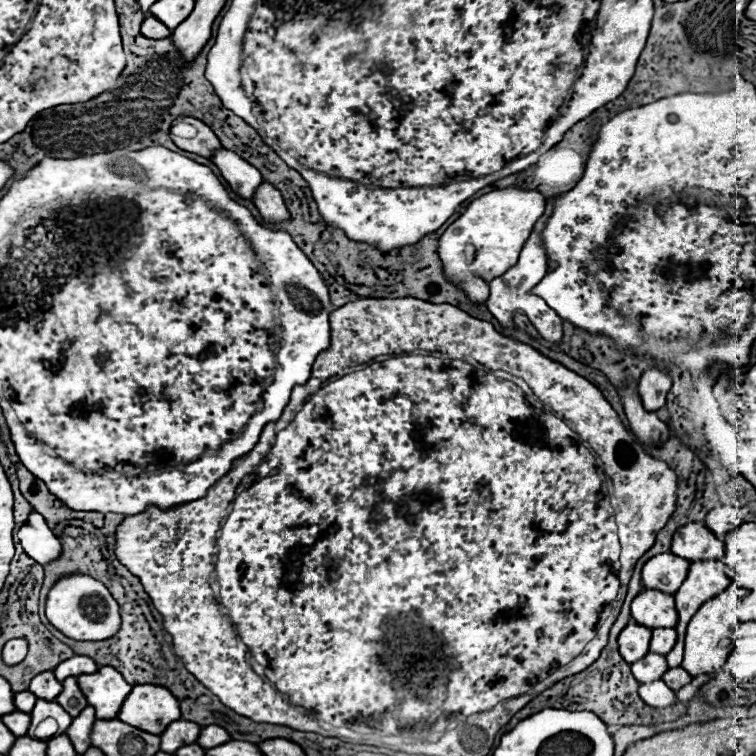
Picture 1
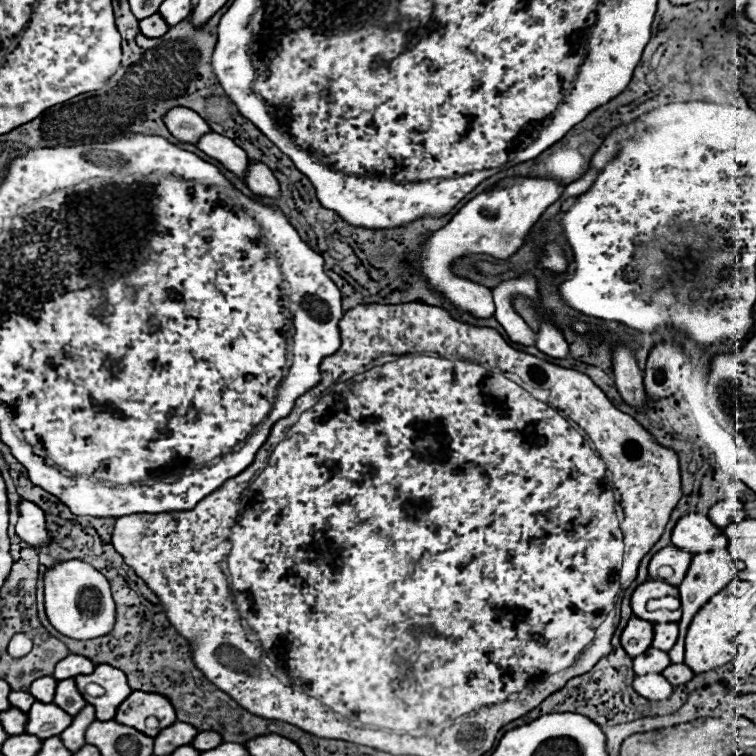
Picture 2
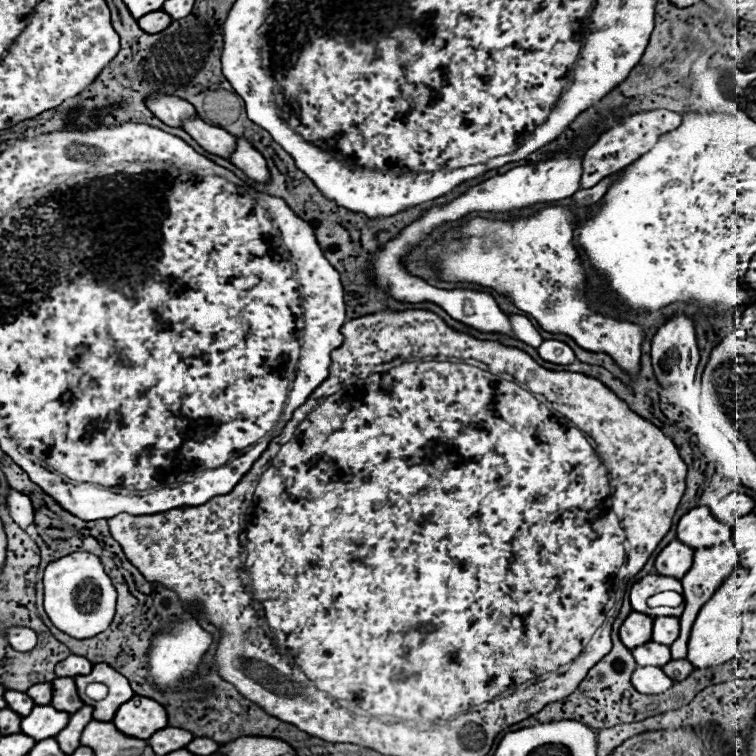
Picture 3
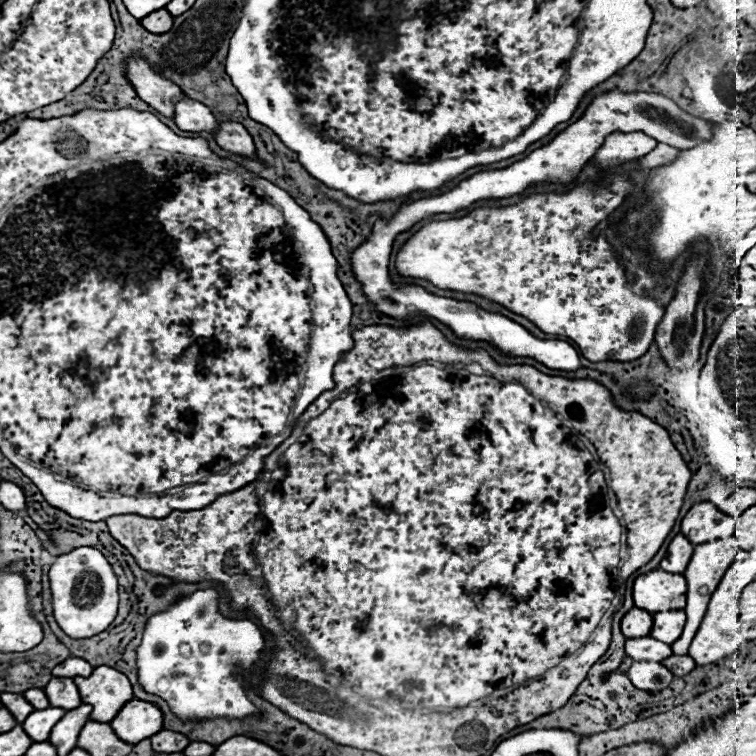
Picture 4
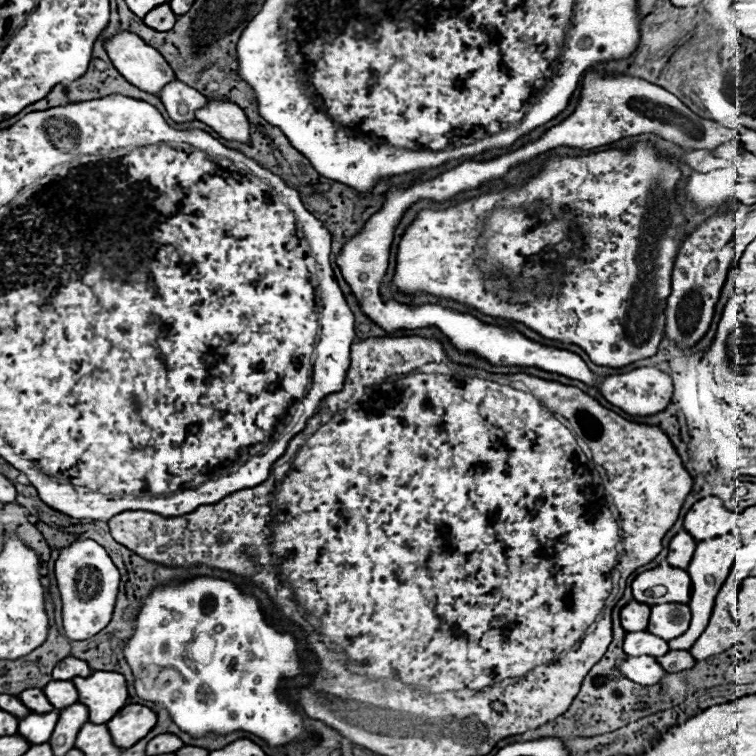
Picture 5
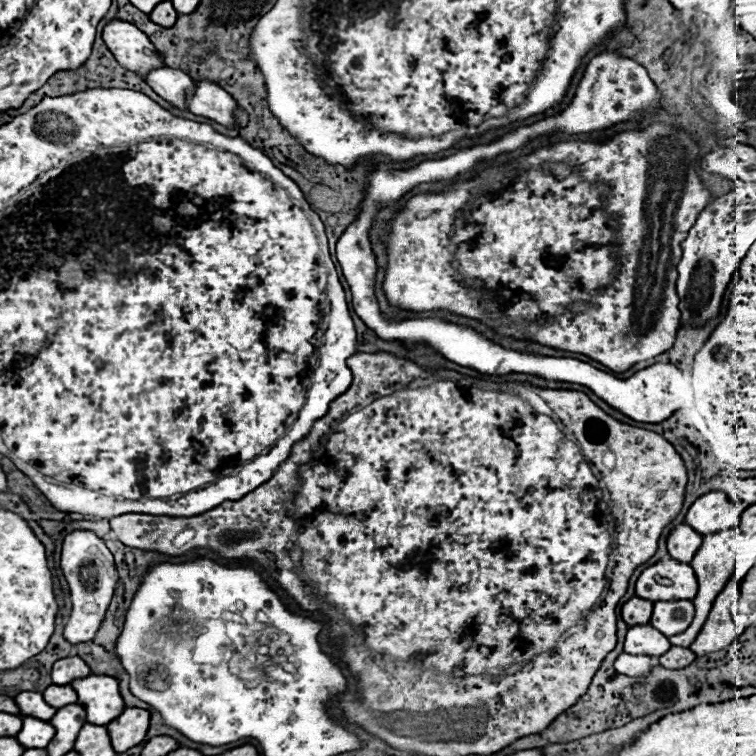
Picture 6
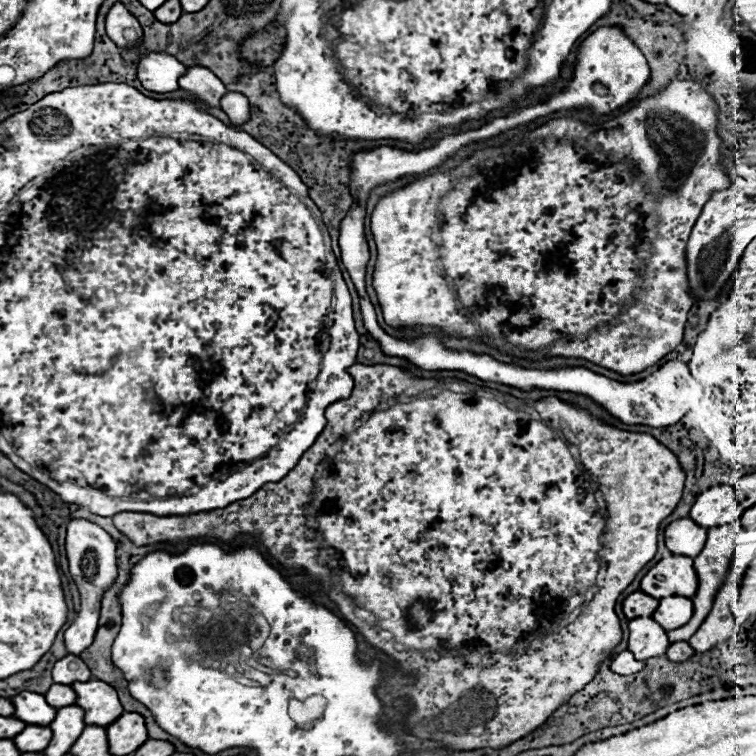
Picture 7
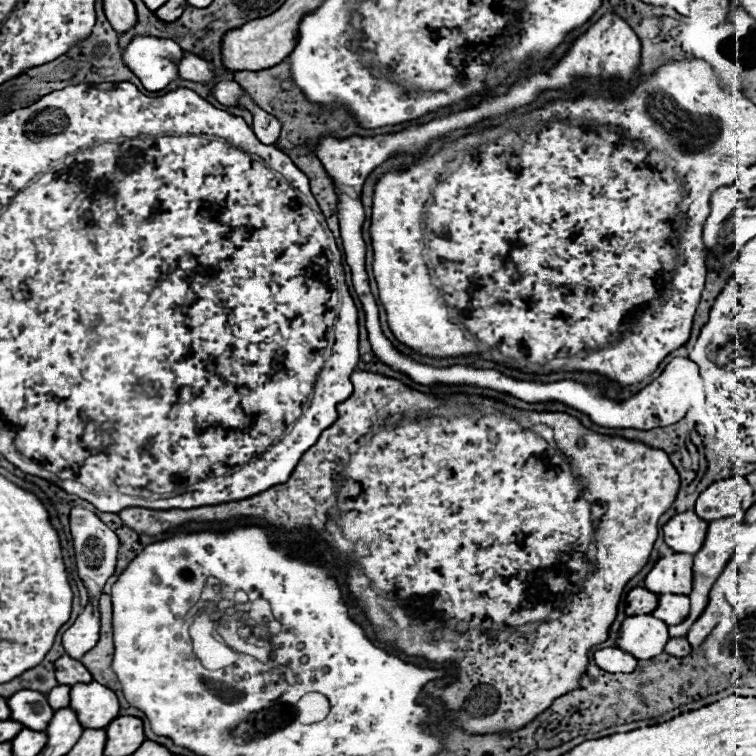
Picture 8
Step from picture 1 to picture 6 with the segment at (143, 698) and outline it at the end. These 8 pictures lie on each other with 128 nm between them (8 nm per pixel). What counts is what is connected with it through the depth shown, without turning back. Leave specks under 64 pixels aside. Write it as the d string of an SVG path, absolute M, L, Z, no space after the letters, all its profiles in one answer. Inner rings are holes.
M126 708L116 720L112 720L106 728L110 730L112 746L118 754L122 750L130 750L138 746L148 730L150 724L150 712L144 708Z

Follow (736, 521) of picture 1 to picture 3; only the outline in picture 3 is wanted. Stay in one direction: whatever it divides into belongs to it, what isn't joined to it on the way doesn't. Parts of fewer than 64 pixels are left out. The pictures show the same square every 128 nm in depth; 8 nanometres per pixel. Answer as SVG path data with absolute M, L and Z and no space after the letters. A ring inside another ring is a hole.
M734 492L728 498L724 498L718 506L714 506L712 508L712 514L720 522L732 526L738 518L746 516L750 510L752 510L752 500L744 492Z

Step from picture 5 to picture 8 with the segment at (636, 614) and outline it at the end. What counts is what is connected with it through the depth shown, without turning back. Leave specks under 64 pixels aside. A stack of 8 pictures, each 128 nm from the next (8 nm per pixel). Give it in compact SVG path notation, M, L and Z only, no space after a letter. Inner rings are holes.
M634 588L626 596L626 616L650 614L654 612L654 606L658 606L658 594L644 588Z

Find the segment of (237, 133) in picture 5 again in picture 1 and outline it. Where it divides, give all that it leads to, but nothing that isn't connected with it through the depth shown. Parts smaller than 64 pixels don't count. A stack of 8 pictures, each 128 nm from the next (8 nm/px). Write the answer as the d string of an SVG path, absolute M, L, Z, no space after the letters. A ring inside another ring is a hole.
M262 182L258 186L256 196L254 196L254 204L260 210L260 216L264 218L266 224L278 224L278 222L290 220L290 212L286 210L280 192L268 182Z

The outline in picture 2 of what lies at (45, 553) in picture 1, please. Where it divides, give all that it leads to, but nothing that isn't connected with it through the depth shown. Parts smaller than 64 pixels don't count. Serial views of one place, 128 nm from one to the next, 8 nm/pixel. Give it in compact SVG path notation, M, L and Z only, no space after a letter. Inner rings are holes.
M22 500L20 502L20 518L16 524L16 534L32 548L42 548L48 546L50 540L50 532L46 530L46 520L44 514L38 506L34 506L34 502Z

